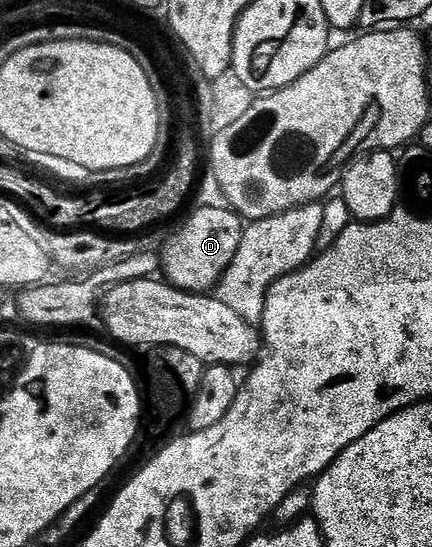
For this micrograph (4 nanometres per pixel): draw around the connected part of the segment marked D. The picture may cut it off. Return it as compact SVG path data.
M230 207L199 208L192 214L191 220L183 224L183 229L164 246L161 251L161 272L166 283L174 288L183 288L183 276L186 287L191 290L211 290L223 277L223 271L233 262L237 246L241 246L245 221L238 212Z

